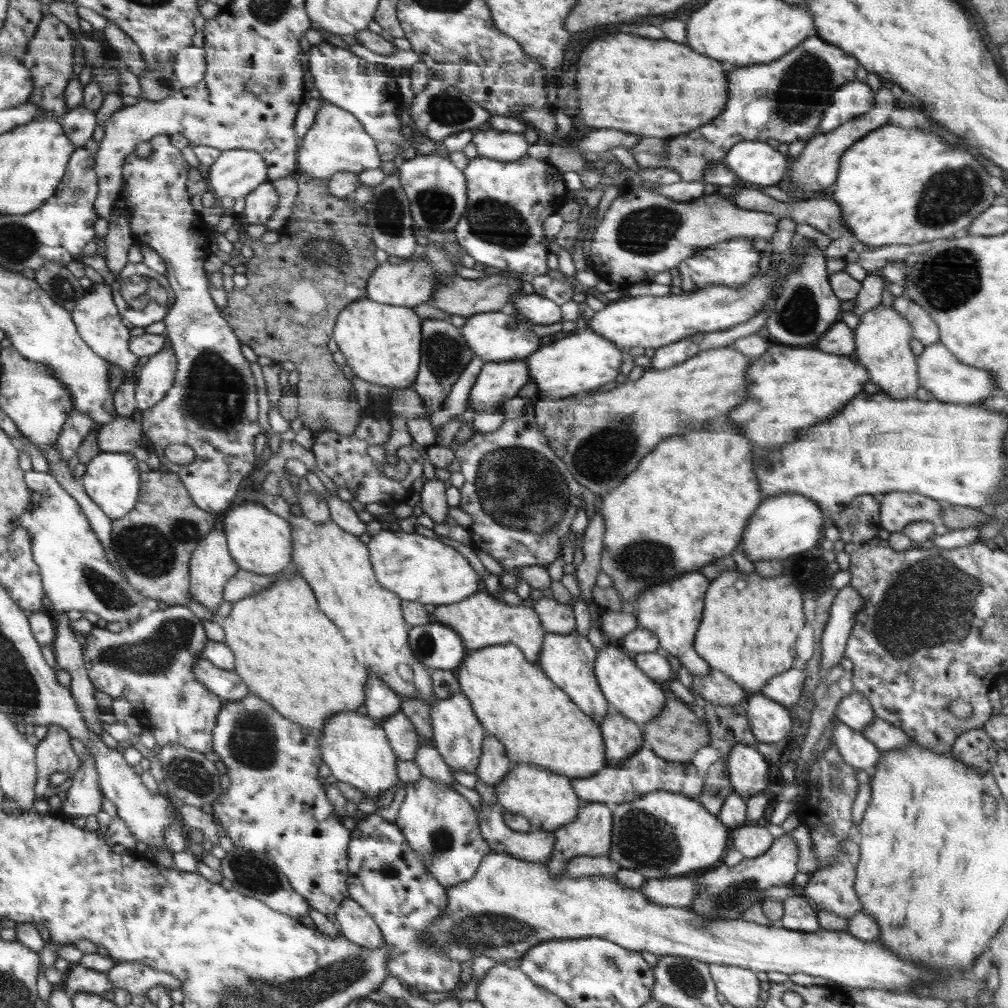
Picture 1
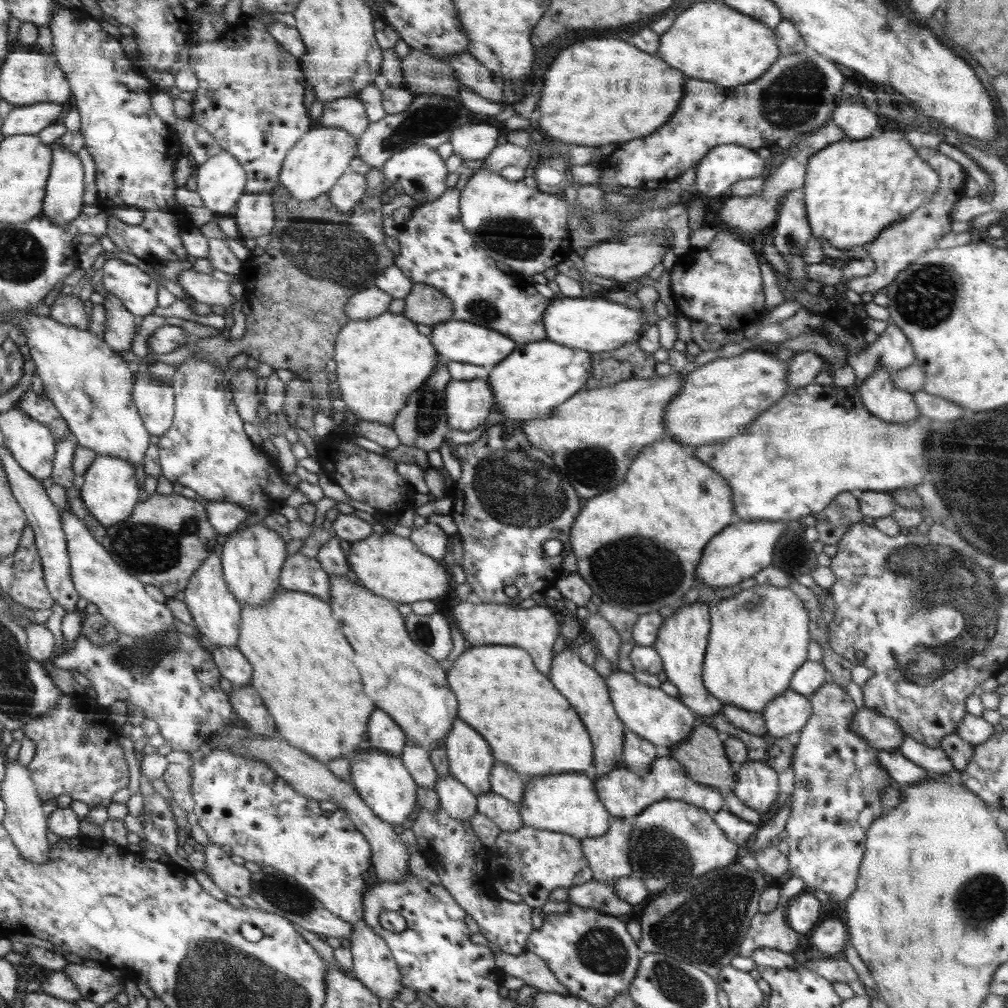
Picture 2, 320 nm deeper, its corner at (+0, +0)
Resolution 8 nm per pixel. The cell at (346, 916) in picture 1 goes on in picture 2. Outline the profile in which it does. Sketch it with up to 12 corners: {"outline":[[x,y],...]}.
{"outline":[[352,923],[353,974],[382,1000],[397,999],[402,973],[387,941]]}

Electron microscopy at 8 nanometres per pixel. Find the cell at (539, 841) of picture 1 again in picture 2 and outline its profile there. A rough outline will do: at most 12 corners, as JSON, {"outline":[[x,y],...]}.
{"outline":[[522,825],[495,846],[508,890],[534,908],[590,882],[581,841]]}

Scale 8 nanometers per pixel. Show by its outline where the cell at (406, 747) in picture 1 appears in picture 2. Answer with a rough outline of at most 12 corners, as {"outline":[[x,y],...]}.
{"outline":[[405,737],[400,758],[418,786],[435,788],[429,752]]}

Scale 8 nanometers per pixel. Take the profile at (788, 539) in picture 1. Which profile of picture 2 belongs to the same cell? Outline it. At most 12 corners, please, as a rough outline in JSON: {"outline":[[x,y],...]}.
{"outline":[[782,520],[734,521],[706,544],[696,581],[719,588],[772,564]]}

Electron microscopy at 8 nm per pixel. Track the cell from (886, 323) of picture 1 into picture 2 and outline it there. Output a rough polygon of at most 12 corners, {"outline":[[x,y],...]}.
{"outline":[[885,366],[858,388],[870,414],[886,422],[920,416],[912,392]]}

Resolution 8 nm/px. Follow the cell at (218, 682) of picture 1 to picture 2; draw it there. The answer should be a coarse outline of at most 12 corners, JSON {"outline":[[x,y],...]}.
{"outline":[[234,686],[235,718],[257,735],[277,732],[252,686]]}

